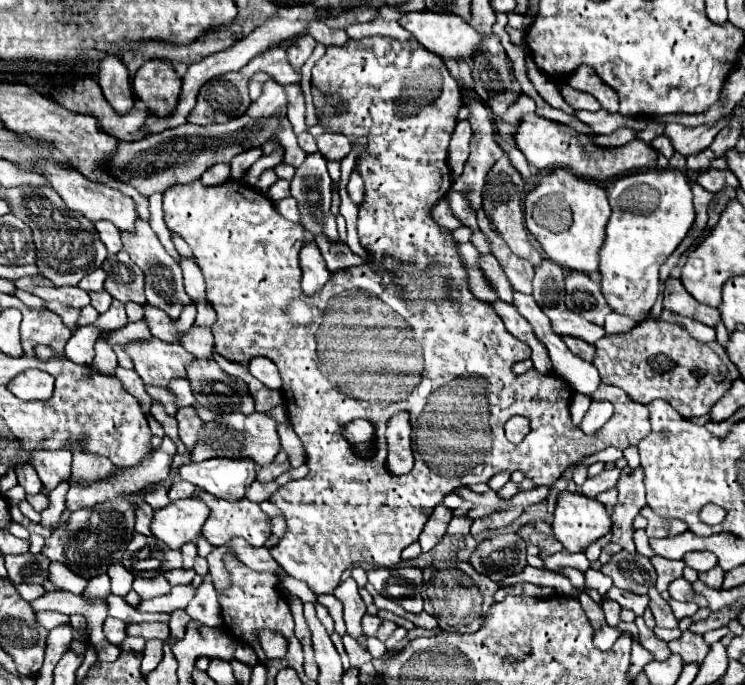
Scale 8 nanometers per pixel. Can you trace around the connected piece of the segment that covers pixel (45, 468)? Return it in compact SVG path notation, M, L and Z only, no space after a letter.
M35 451L31 463L45 491L53 491L61 481L71 475L71 453L67 451Z

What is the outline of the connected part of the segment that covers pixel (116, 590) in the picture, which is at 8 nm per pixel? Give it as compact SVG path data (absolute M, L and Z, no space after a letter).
M114 563L108 567L107 574L110 578L111 593L124 597L132 589L134 575L125 571L122 563Z

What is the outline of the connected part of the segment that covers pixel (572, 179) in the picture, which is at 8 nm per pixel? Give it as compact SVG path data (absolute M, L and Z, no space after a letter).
M555 169L545 175L525 197L527 229L541 243L545 255L557 265L563 265L563 269L567 267L587 275L599 271L599 251L603 247L609 215L611 207L605 189L597 183L583 181L565 169Z

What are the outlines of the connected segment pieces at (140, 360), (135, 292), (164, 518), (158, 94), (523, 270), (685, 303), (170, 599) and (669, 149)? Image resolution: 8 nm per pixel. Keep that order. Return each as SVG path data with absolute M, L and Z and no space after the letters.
M159 339L145 343L129 343L125 351L135 363L135 371L145 381L145 385L167 387L171 379L187 379L187 365L195 361L195 355L183 349L183 345L171 345Z
M119 251L117 255L107 255L101 267L107 271L105 279L107 293L111 293L123 303L135 301L145 305L143 273L139 273L139 267L131 261L131 257L125 251Z
M199 497L173 501L167 507L155 511L151 531L171 549L181 549L185 543L191 543L201 535L209 515L211 509Z
M153 59L139 67L133 79L133 89L151 115L169 117L179 101L181 79L171 65Z
M479 209L479 213L477 213L477 221L479 221L479 229L491 241L491 253L501 263L501 267L503 267L505 275L509 277L513 289L521 291L521 293L531 293L533 291L533 287L531 287L533 267L525 259L521 259L515 253L511 253L511 249L507 247L507 243L493 231L491 221L487 219L487 215L485 215L483 209Z
M669 277L665 281L665 299L663 299L663 307L679 313L679 315L687 315L691 319L697 319L709 327L717 327L721 323L721 313L715 307L703 305L699 301L695 301L687 289L683 287L683 283L679 279Z
M175 585L167 597L155 597L149 601L141 601L137 605L139 611L143 613L173 613L175 609L185 609L187 603L195 597L197 587L195 585Z
M659 135L659 137L651 143L651 147L655 147L655 151L657 151L657 153L661 153L661 155L665 155L667 159L675 153L675 149L673 149L671 141L669 141L665 135Z

